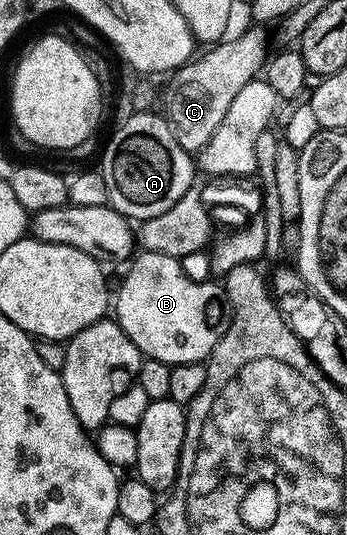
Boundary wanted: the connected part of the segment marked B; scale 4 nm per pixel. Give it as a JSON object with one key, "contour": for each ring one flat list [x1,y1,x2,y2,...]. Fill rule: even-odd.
{"contour":[[142,252,129,266,118,294,116,290,112,310,118,313,118,327,129,336,132,344,136,344,145,357,168,362,171,366,209,359,224,332,228,332,230,305,225,289,219,283,217,286,214,282,189,278,182,267,185,265,172,256]]}

